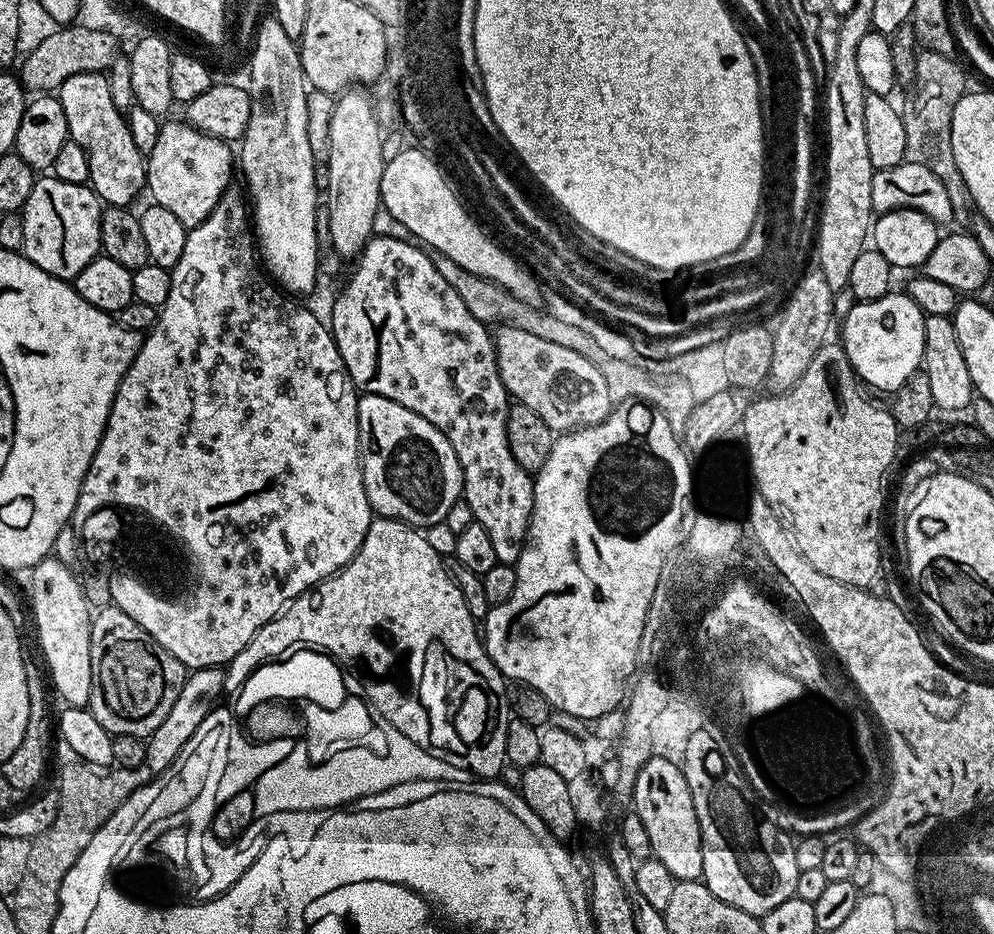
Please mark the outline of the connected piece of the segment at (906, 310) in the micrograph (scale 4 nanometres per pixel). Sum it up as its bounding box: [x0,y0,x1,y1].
[839,294,924,394]

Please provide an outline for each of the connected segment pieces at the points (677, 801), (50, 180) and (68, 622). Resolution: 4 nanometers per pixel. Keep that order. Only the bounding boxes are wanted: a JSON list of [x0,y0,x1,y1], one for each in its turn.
[[630,755,704,880],[22,174,102,282],[30,556,93,707]]

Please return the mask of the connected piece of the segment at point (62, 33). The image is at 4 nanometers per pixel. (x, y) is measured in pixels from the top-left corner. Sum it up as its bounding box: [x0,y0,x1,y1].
[18,23,121,94]

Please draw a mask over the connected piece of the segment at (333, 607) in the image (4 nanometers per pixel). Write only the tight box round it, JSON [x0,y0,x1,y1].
[224,518,510,816]

